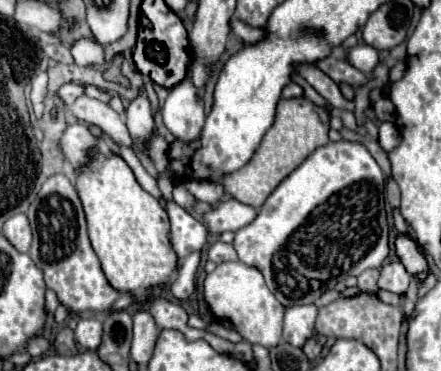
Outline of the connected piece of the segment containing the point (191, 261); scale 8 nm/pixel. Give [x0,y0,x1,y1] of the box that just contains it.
[172,253,200,301]

